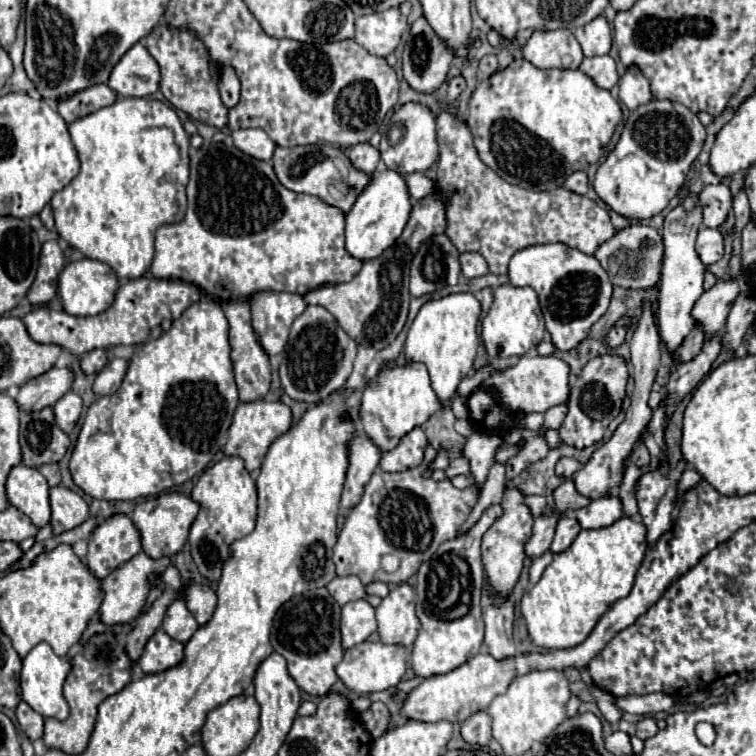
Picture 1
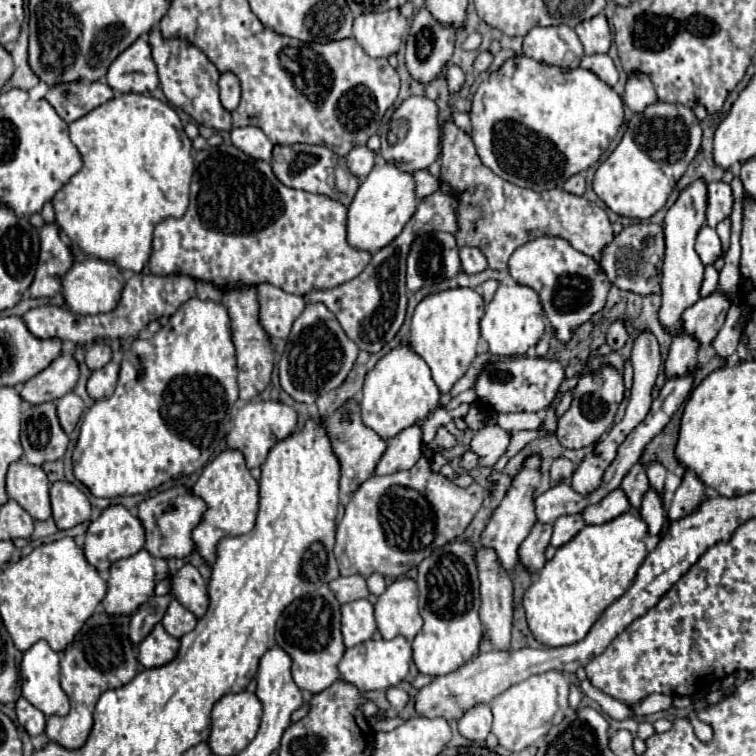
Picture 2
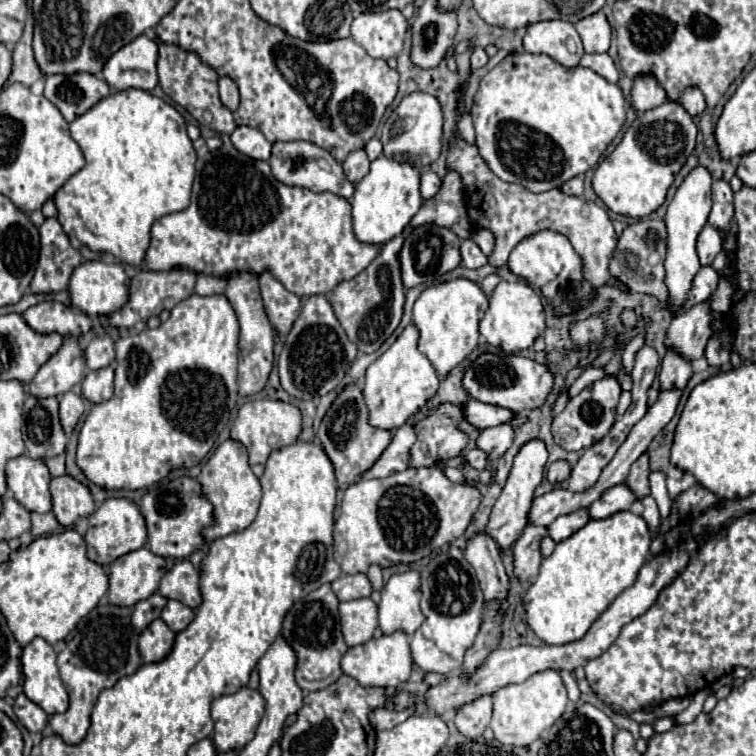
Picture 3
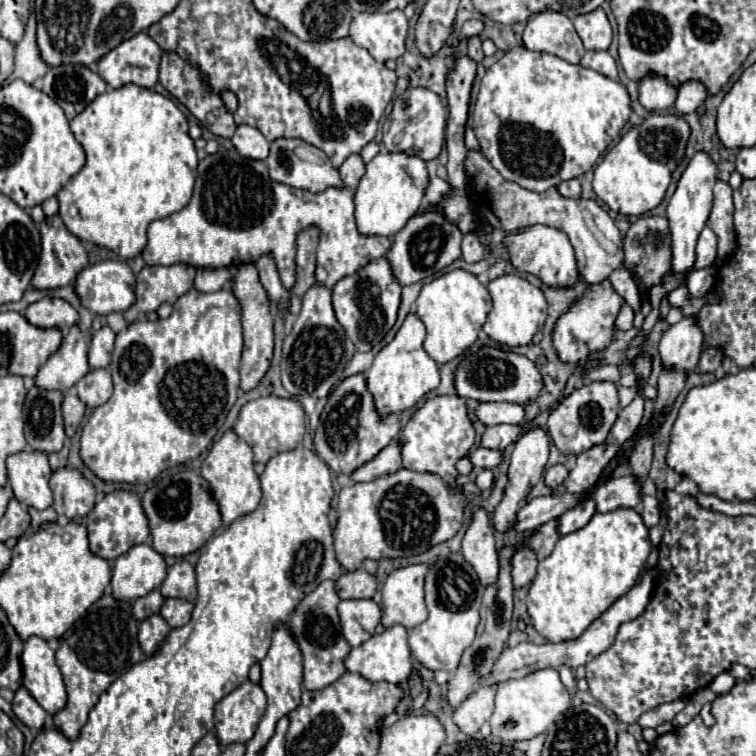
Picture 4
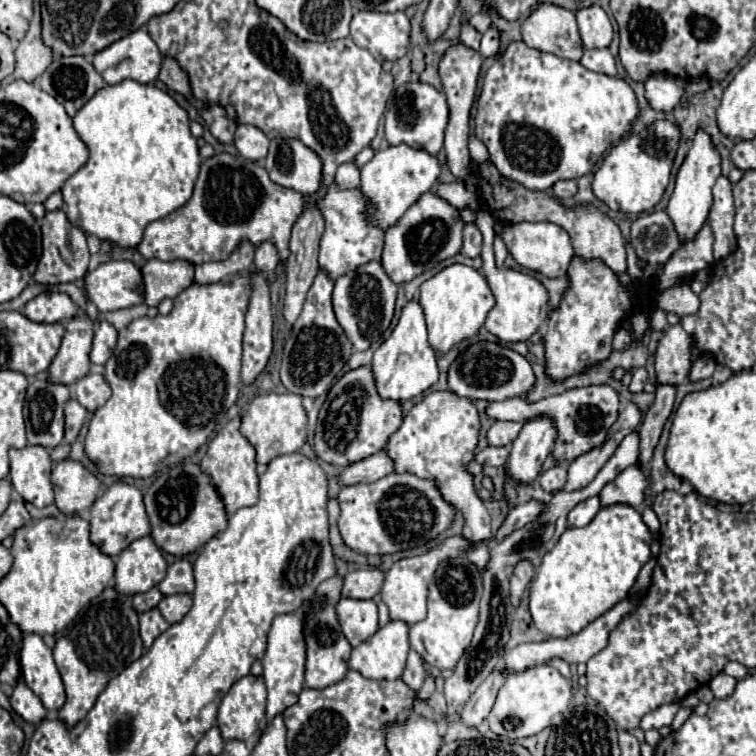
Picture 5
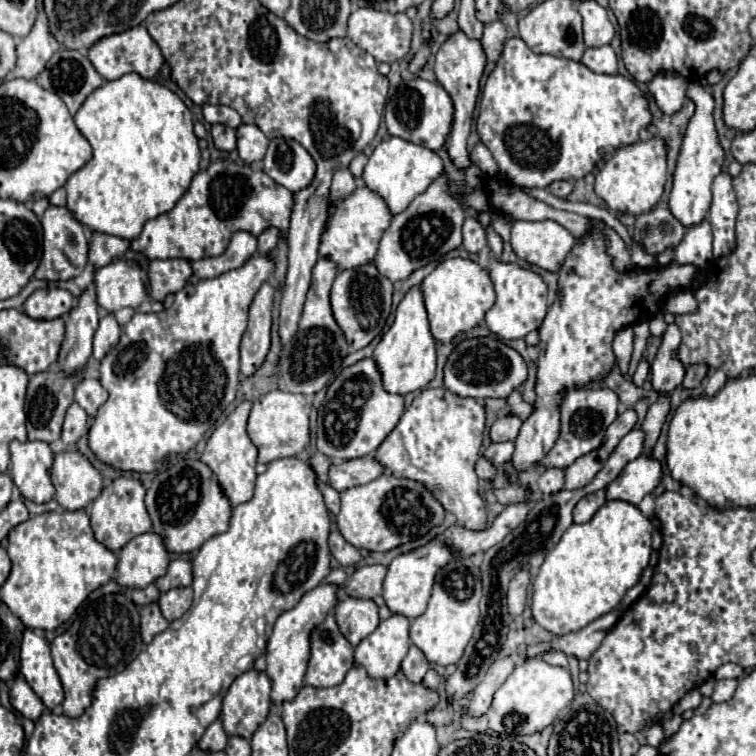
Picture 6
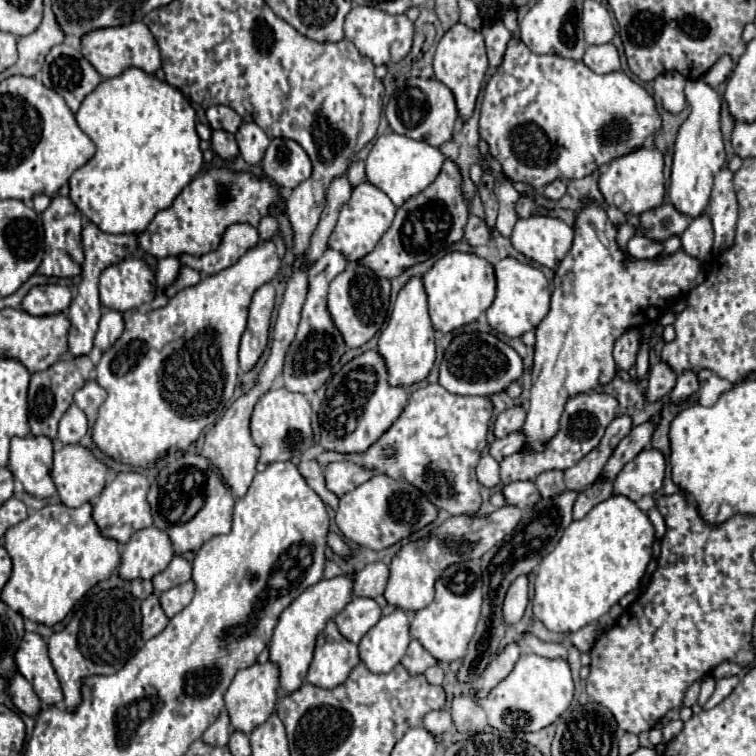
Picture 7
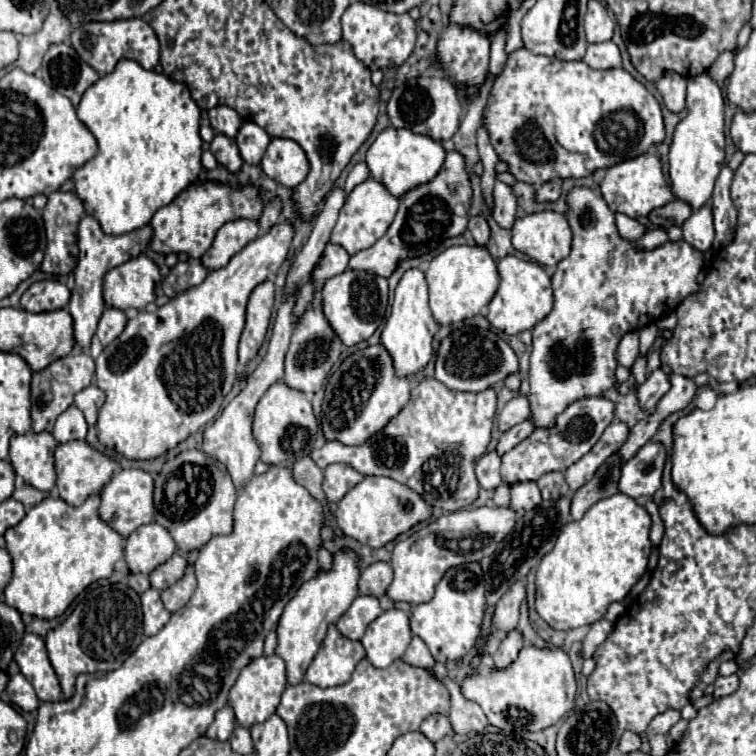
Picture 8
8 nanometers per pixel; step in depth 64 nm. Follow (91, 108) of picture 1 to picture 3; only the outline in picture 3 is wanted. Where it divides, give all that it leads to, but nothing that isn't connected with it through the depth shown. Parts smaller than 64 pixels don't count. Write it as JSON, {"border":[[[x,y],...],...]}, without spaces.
{"border":[[[86,74],[48,76],[44,96],[62,112],[66,122],[72,122],[110,96],[110,86],[102,78]]]}

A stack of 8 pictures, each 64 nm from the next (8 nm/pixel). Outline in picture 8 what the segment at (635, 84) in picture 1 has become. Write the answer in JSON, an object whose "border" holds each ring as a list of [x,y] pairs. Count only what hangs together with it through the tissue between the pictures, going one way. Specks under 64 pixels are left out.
{"border":[[[666,72],[658,82],[656,90],[662,94],[664,106],[670,112],[680,112],[686,106],[686,78],[676,72]]]}

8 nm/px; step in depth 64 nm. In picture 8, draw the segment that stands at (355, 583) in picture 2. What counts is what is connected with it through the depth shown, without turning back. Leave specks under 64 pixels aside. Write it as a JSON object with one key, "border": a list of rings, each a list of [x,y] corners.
{"border":[[[374,562],[362,570],[358,590],[364,596],[382,596],[392,582],[392,568],[388,562]]]}

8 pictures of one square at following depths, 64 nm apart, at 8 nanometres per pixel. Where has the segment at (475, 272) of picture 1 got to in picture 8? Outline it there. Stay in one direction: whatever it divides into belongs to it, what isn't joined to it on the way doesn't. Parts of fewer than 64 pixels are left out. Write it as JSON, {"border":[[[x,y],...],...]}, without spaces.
{"border":[[[472,216],[468,222],[468,230],[478,246],[486,246],[486,242],[490,238],[490,226],[484,216]]]}

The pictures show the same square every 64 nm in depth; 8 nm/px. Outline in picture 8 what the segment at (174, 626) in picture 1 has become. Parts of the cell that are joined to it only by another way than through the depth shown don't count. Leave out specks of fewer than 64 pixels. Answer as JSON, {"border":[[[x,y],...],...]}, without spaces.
{"border":[[[188,566],[186,576],[182,580],[178,580],[178,584],[160,592],[164,608],[168,612],[178,612],[178,608],[184,608],[190,602],[190,596],[194,594],[194,588],[196,588],[194,572],[192,572],[192,566]]]}

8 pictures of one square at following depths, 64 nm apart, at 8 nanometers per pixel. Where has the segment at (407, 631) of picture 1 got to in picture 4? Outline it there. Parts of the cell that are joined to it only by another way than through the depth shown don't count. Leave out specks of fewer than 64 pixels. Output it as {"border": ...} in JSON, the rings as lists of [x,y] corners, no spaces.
{"border":[[[414,564],[390,572],[382,586],[382,626],[402,624],[406,630],[426,620],[424,576],[428,564]]]}

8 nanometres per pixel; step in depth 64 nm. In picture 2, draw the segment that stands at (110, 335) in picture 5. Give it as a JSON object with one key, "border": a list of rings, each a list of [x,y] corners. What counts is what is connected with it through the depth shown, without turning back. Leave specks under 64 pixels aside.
{"border":[[[96,342],[96,344],[92,344],[92,346],[86,348],[84,362],[86,362],[86,366],[92,372],[104,368],[110,360],[112,360],[112,350],[110,350],[110,346],[106,342]]]}

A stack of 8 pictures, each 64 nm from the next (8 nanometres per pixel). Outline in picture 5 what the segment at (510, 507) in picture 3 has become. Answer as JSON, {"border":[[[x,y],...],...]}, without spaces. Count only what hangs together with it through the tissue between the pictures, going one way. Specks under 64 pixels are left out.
{"border":[[[540,418],[524,424],[522,432],[512,444],[508,458],[508,472],[520,484],[532,484],[542,472],[542,464],[554,446],[556,430],[550,418]]]}

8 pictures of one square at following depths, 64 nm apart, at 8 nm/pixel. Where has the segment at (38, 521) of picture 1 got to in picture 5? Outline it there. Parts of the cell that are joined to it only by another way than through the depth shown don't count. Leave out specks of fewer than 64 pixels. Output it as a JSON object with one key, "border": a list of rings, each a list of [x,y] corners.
{"border":[[[26,446],[20,450],[10,450],[10,482],[24,502],[36,508],[50,506],[54,502],[54,492],[50,484],[52,460],[46,448]]]}

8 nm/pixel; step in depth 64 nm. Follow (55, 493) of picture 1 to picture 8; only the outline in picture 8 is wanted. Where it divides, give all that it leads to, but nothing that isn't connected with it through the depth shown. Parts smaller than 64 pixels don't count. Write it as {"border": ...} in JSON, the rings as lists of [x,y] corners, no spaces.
{"border":[[[82,440],[60,444],[56,448],[54,456],[56,456],[56,464],[54,464],[54,468],[56,468],[56,488],[60,492],[60,498],[70,506],[80,506],[86,498],[90,498],[94,494],[100,494],[104,484],[112,478],[112,474],[118,468],[118,464],[114,460],[96,452],[92,446],[88,446]]]}

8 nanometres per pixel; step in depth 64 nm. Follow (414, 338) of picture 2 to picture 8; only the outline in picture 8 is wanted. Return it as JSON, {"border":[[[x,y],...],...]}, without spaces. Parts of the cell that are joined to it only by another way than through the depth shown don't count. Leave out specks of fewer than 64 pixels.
{"border":[[[452,246],[438,254],[428,270],[426,282],[430,290],[430,310],[440,326],[450,326],[462,322],[464,318],[474,318],[486,310],[498,288],[496,260],[480,246]]]}

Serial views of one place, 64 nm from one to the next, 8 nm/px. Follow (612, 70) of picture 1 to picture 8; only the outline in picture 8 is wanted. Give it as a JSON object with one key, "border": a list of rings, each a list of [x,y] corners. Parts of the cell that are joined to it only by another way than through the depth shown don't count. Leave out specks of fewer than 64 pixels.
{"border":[[[614,42],[588,44],[586,56],[582,60],[594,70],[610,70],[610,68],[620,68],[622,66],[620,50]]]}

